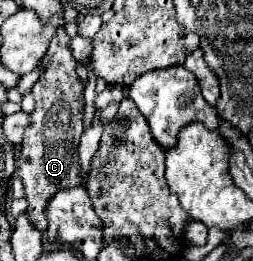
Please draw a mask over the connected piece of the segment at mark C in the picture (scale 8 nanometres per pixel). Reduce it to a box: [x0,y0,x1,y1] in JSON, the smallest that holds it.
[18,30,84,230]

